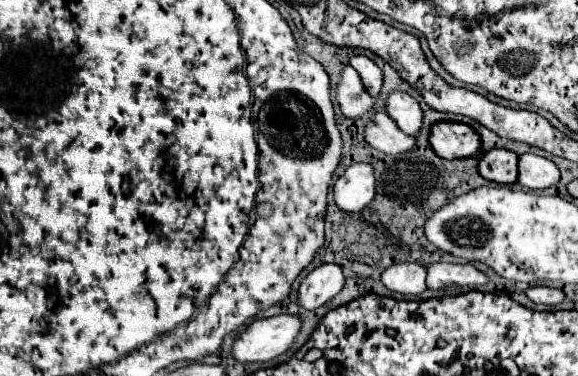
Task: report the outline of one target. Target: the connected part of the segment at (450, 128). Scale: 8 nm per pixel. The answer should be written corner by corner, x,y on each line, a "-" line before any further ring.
436,122
428,138
434,152
446,160
476,156
482,146
478,134
470,126
458,122

